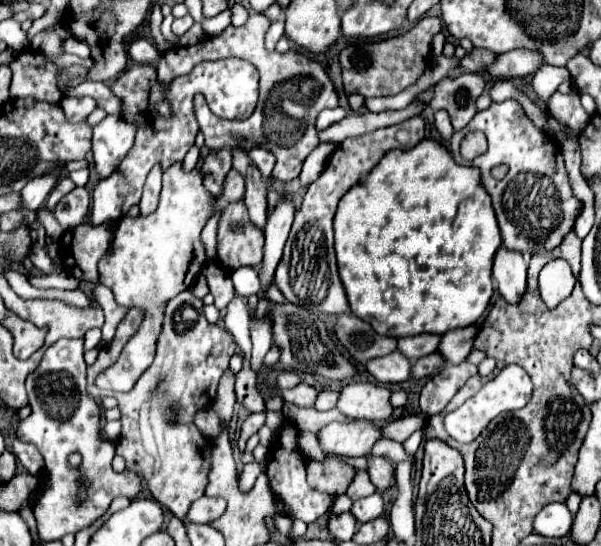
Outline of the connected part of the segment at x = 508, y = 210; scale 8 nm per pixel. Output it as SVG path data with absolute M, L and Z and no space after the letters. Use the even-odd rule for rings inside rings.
M507 99L507 101L503 101L503 103L491 103L491 107L489 107L489 109L479 111L479 113L471 119L471 125L467 125L467 129L455 131L455 133L453 133L453 137L451 137L451 145L449 145L449 147L451 147L451 153L453 153L453 157L455 157L455 161L457 161L459 165L471 165L471 167L479 167L479 169L481 169L481 181L483 181L483 187L487 189L487 193L489 193L489 195L491 195L491 199L493 199L493 209L495 209L497 223L499 223L499 229L501 229L503 245L505 245L507 249L517 251L517 253L523 253L523 255L533 255L533 253L537 253L537 251L553 251L555 247L559 247L559 245L561 245L561 241L565 239L565 235L573 229L575 217L581 213L583 203L581 203L581 201L573 195L573 189L571 189L571 183L569 183L569 173L567 173L567 169L565 169L565 161L563 161L563 155L561 155L561 149L559 149L557 141L555 141L553 137L545 135L541 129L537 129L537 127L533 125L533 121L531 121L531 119L523 113L523 109L519 107L519 103L517 103L517 101L513 101L513 99ZM467 129L469 129L469 131L483 131L483 133L487 135L487 141L489 141L489 149L487 149L487 153L483 153L481 157L477 157L477 159L473 159L473 161L463 159L463 157L461 157L461 153L459 153L459 143L461 143L461 139L467 135ZM495 165L507 165L507 167L509 167L509 173L503 177L503 181L497 181L495 177L491 177L491 169L493 169Z

